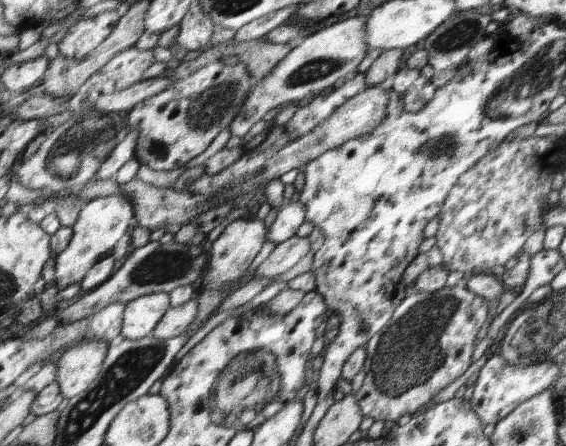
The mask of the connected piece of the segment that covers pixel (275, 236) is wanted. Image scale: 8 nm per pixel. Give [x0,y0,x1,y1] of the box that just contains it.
[269,202,306,248]

